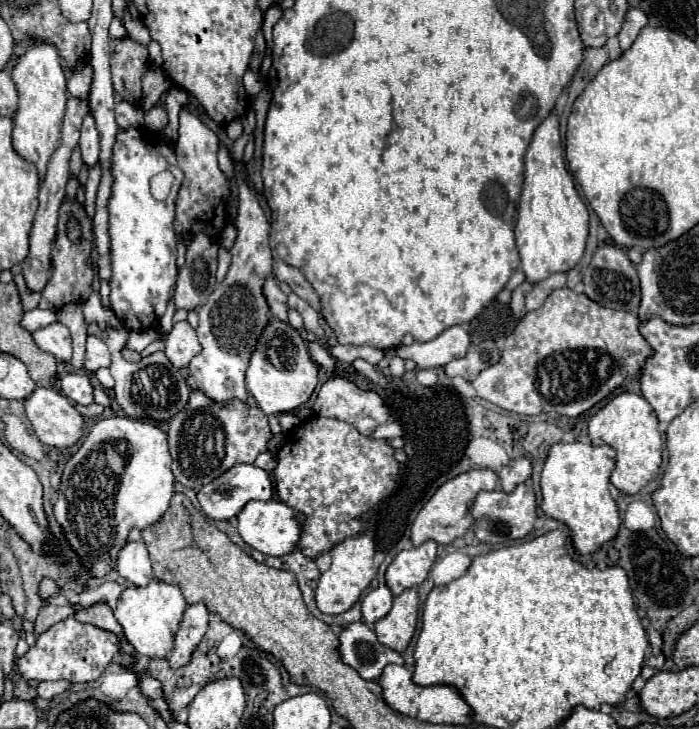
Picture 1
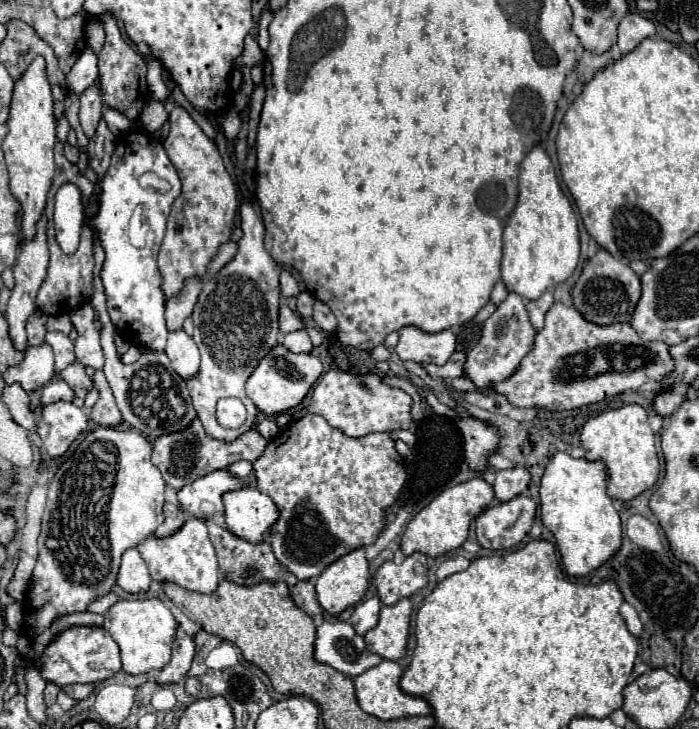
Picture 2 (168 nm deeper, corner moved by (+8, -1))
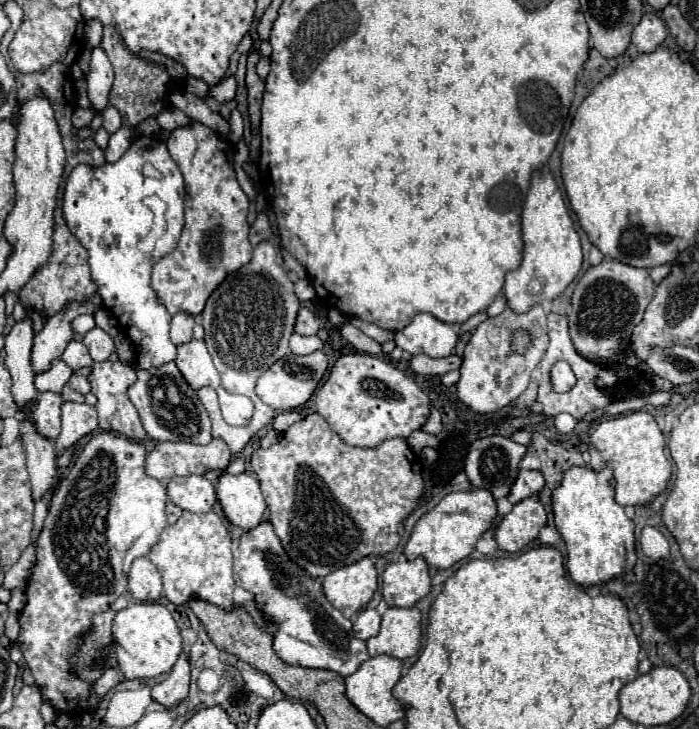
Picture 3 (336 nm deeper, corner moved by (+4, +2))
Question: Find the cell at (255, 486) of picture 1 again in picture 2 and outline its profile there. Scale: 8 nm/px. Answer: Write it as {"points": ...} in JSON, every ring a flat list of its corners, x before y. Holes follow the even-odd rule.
{"points":[[219,469,183,487,177,497,183,511,191,513,197,519,211,519,213,515,225,513,221,497,227,491,239,491,243,487,243,479,229,473,227,469]]}

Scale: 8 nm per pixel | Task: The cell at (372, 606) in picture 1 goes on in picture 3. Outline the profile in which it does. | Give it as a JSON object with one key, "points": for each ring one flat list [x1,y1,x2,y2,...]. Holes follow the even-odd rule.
{"points":[[361,610,357,614,357,620,353,622,353,632,359,640,367,640,367,638,373,638,379,634,379,620,381,616,377,614,377,610]]}

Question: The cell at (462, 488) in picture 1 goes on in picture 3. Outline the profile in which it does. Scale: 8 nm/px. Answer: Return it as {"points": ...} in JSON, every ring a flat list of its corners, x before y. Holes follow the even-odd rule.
{"points":[[487,490,447,494,415,524,413,534,405,544,405,556,407,560,415,560,421,556,433,568,451,568,455,562,467,558,475,550,477,540,491,528,495,516,497,506]]}

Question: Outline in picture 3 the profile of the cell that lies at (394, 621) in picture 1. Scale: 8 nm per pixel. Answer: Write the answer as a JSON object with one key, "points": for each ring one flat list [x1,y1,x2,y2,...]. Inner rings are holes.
{"points":[[387,608,381,618,381,630,367,640,369,656,393,656,405,660,421,648,421,612,417,608]]}

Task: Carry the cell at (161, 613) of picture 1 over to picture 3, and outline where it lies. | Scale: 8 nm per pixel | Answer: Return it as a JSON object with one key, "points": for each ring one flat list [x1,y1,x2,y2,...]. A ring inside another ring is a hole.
{"points":[[135,602,125,610,119,610,113,622,113,638,125,650,119,654,119,668,123,668,127,680,157,678,169,672,181,654,179,628,163,604]]}

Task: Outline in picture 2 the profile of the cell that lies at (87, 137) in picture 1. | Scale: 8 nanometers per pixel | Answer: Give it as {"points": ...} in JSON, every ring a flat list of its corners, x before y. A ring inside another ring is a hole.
{"points":[[91,87,81,95,81,109,79,109,81,127,83,127,83,131,89,139,95,135,95,129,97,129,97,123,99,123,101,115,103,115,101,93,99,93,97,87]]}

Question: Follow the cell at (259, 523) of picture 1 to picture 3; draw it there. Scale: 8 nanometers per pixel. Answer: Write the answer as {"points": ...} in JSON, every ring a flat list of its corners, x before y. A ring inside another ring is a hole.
{"points":[[221,474,217,480,217,498,227,520,243,530,255,528,265,514,265,498,259,488,259,480,253,474]]}

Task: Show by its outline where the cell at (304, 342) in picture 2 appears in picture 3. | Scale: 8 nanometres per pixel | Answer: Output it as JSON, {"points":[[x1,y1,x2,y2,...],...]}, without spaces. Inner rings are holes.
{"points":[[293,334,291,340,289,340,289,346,291,346,293,354,311,354,315,350,321,350,323,342,319,340,319,336,299,336,299,334]]}

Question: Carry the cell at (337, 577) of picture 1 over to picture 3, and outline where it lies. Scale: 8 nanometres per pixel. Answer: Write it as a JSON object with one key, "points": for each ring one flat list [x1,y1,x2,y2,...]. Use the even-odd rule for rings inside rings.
{"points":[[369,558,339,568,323,578,323,592,331,604,351,618,367,606,377,590,377,570]]}

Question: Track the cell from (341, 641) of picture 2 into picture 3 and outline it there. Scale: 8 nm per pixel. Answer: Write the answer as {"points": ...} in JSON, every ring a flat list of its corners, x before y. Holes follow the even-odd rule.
{"points":[[269,520,259,522,253,530,241,536,233,558,237,586,253,592,263,618,277,626,273,634,273,650,285,664,351,676,365,660,369,660,365,642,351,634,351,620,325,598,321,582,287,556]]}

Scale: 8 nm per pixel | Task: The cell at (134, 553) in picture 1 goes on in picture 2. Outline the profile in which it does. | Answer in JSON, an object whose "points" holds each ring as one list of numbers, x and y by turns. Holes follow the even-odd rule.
{"points":[[127,549,121,557,121,569,117,573,117,585,125,589,127,593,145,593,149,591,151,575,147,571,147,565,143,563,137,549]]}

